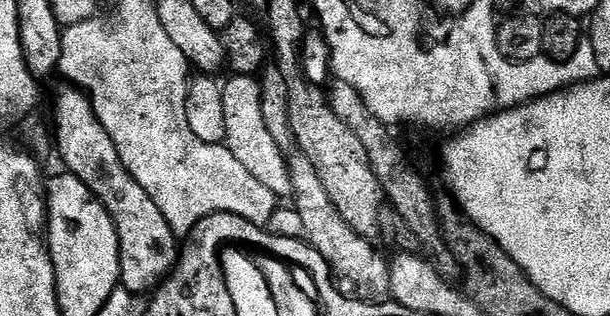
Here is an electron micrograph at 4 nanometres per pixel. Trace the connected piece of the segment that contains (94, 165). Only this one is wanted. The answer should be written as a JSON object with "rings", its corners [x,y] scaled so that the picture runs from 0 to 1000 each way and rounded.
{"rings":[[[103,272],[103,288],[89,313],[89,427],[87,449],[95,465],[95,491],[110,544],[133,566],[151,573],[156,623],[170,649],[184,687],[193,741],[197,788],[198,905],[220,940],[238,937],[259,911],[267,883],[292,835],[295,756],[285,728],[269,699],[269,674],[256,661],[249,623],[230,598],[226,576],[203,535],[190,459],[170,396],[157,370],[148,329],[148,304],[139,288],[120,272]]]}

